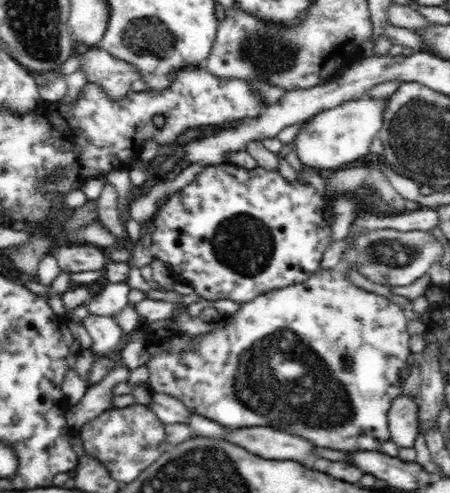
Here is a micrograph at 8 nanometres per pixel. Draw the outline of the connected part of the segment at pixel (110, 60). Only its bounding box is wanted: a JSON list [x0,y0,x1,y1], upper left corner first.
[80,45,138,99]

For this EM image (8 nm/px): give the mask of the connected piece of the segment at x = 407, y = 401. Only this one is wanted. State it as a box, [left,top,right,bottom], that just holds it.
[389,395,418,448]

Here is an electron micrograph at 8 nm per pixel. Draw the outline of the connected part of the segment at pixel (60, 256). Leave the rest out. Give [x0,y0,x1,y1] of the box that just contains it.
[49,244,107,272]

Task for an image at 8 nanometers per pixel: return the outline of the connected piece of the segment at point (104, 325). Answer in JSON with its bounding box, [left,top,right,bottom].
[82,314,123,356]

